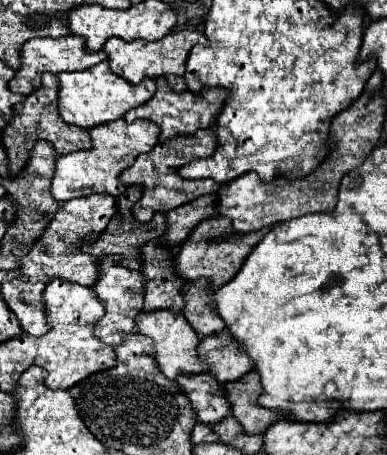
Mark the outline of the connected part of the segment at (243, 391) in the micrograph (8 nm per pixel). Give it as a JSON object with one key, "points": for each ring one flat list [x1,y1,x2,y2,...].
{"points":[[249,371,241,379,225,385,225,395,233,407,233,417,243,425,243,431,249,435,265,433,269,425,281,419,281,413,257,405,257,397,261,393,259,373]]}

